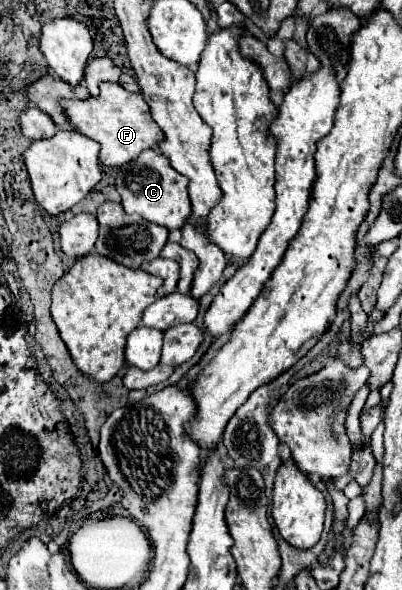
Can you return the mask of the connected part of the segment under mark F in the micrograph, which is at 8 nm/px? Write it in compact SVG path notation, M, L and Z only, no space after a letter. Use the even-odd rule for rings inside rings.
M92 58L86 64L86 74L82 84L90 90L90 98L86 100L62 100L60 106L72 124L72 128L96 142L100 142L100 162L104 166L124 166L134 160L142 150L154 148L158 140L162 140L162 130L154 124L148 104L144 102L142 94L126 92L118 82L122 70L114 66L110 58ZM100 82L100 94L98 94Z

